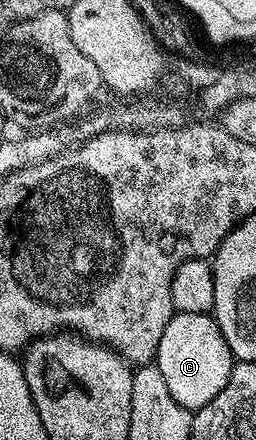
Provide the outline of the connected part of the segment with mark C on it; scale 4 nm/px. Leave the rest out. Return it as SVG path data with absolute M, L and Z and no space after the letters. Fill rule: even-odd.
M173 313L170 324L166 324L166 332L162 332L162 340L158 340L158 352L154 365L166 379L166 388L170 388L170 396L182 404L189 412L195 412L222 388L226 388L226 380L230 380L230 372L234 365L232 349L226 344L222 332L218 328L212 314Z

